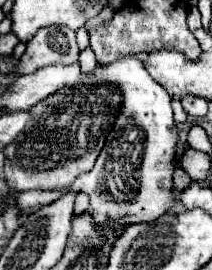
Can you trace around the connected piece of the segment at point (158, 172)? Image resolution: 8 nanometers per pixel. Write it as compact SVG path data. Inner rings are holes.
M121 55L117 57L117 61L109 65L97 65L93 71L87 73L87 77L91 79L113 85L123 97L123 105L119 105L115 125L107 135L105 147L101 149L95 167L89 173L77 177L73 185L59 193L17 193L17 207L33 209L59 199L65 191L85 191L91 197L93 217L101 225L105 223L105 219L115 219L121 225L155 221L169 211L175 201L173 157L177 145L171 97L143 67L145 65L135 55Z

